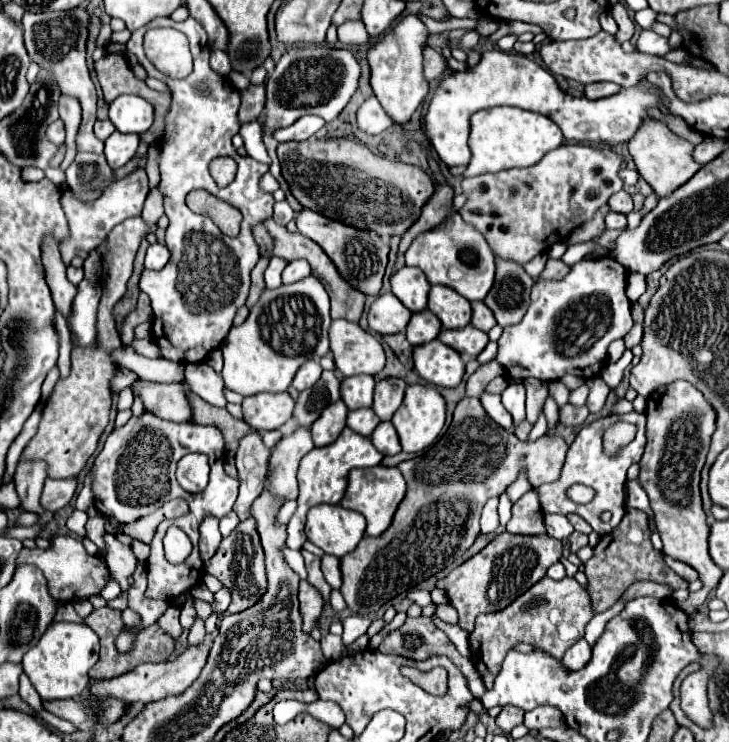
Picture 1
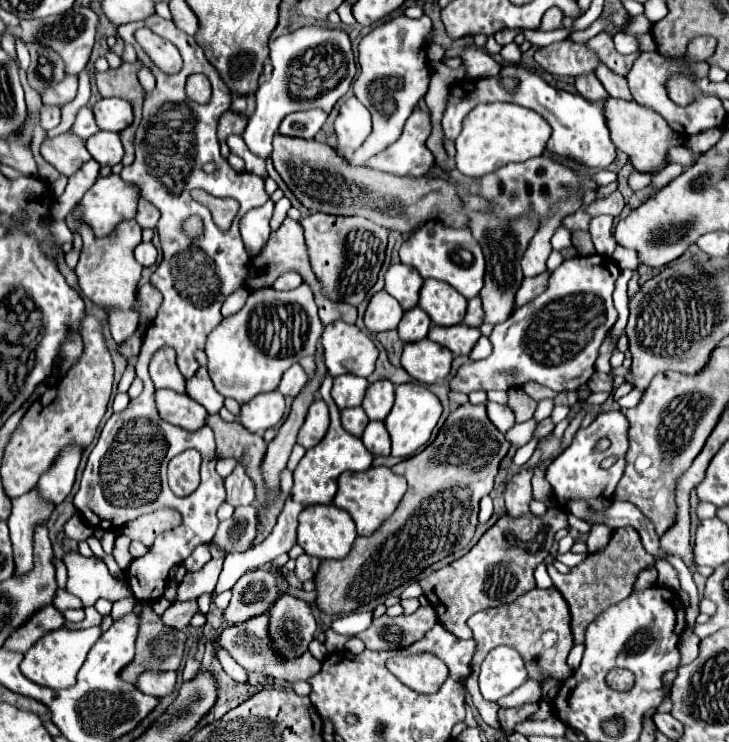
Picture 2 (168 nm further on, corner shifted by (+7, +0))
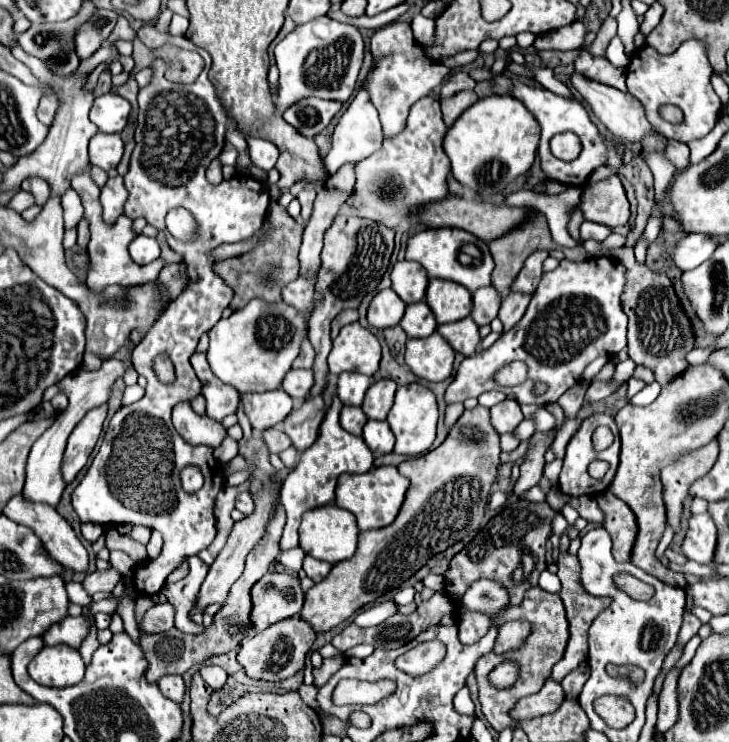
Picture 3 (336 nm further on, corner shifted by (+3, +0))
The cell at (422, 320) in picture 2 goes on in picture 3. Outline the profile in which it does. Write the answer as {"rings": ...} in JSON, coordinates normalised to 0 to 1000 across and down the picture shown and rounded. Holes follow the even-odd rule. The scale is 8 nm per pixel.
{"rings":[[[575,406],[569,411],[558,411],[556,425],[547,438],[558,449],[558,454],[586,454],[599,443],[597,425],[591,422],[591,416],[583,406]]]}

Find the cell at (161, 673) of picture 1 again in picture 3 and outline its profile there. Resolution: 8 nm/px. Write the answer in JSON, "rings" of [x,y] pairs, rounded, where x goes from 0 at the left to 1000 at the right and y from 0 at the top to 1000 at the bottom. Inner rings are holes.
{"rings":[[[229,910],[229,912],[218,915],[215,923],[218,923],[221,934],[224,934],[229,942],[235,942],[235,945],[240,945],[240,947],[248,947],[248,945],[251,945],[251,937],[254,937],[251,912],[246,912],[246,910]]]}

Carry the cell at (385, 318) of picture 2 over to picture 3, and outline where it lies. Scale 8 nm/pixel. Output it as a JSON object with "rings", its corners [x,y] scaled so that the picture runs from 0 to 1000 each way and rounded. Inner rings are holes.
{"rings":[[[525,389],[512,400],[503,416],[503,433],[517,443],[528,443],[545,438],[553,422],[556,422],[556,408],[550,406],[550,400],[539,389]]]}

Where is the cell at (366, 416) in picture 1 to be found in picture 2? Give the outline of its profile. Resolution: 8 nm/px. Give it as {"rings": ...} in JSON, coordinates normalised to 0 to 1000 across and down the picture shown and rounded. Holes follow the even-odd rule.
{"rings":[[[495,549],[471,551],[471,554],[468,554],[468,570],[471,570],[473,581],[479,581],[479,584],[487,586],[487,589],[495,589],[498,578],[501,578],[503,570],[506,570],[506,562],[501,559],[501,554],[498,554]]]}

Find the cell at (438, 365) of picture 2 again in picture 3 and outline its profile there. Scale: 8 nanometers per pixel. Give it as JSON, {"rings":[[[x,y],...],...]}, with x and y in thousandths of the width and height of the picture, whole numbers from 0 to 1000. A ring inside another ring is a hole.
{"rings":[[[602,449],[583,457],[558,457],[556,489],[578,511],[608,513],[619,505],[624,487],[624,473]]]}

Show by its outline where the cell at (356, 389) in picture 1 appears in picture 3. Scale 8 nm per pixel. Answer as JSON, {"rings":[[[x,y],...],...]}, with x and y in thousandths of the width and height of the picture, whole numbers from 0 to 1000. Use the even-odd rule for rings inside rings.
{"rings":[[[468,503],[462,513],[462,535],[471,546],[495,546],[498,535],[509,519],[509,508],[495,503]]]}

